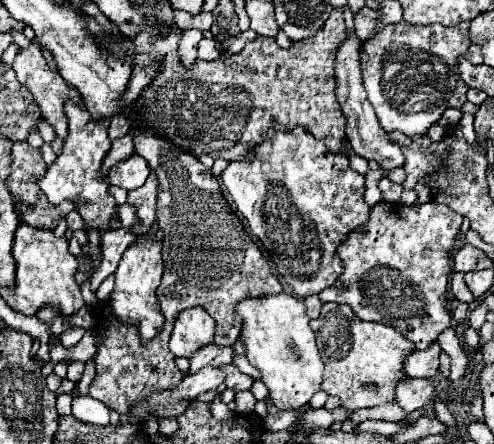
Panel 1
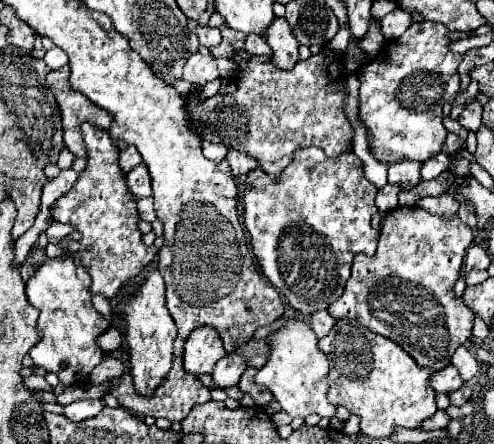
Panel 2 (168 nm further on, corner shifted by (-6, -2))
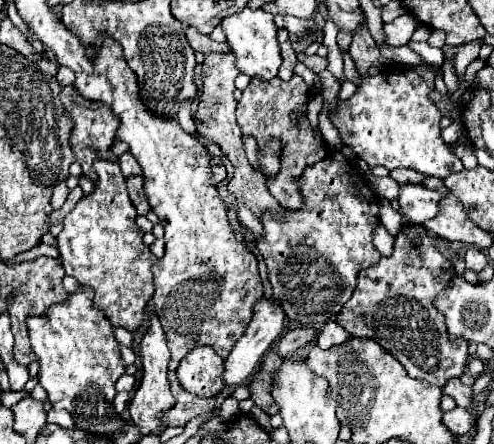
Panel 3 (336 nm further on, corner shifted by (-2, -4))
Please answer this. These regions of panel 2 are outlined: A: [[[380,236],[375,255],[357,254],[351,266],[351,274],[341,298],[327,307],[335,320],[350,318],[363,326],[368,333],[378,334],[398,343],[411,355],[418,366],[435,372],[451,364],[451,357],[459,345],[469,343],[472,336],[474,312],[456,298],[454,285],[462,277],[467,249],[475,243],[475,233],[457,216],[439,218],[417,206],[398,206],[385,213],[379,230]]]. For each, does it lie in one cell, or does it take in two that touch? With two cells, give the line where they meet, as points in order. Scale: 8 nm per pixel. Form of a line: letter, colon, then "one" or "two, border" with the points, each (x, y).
A: one

